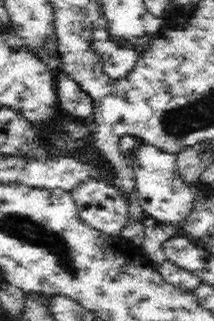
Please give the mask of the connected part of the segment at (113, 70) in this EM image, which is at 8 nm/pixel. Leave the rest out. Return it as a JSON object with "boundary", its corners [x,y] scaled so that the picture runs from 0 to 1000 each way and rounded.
{"boundary":[[[481,72],[449,78],[421,106],[421,159],[477,193],[477,221],[542,249],[598,234],[650,178],[640,156],[607,137],[533,118]]]}

